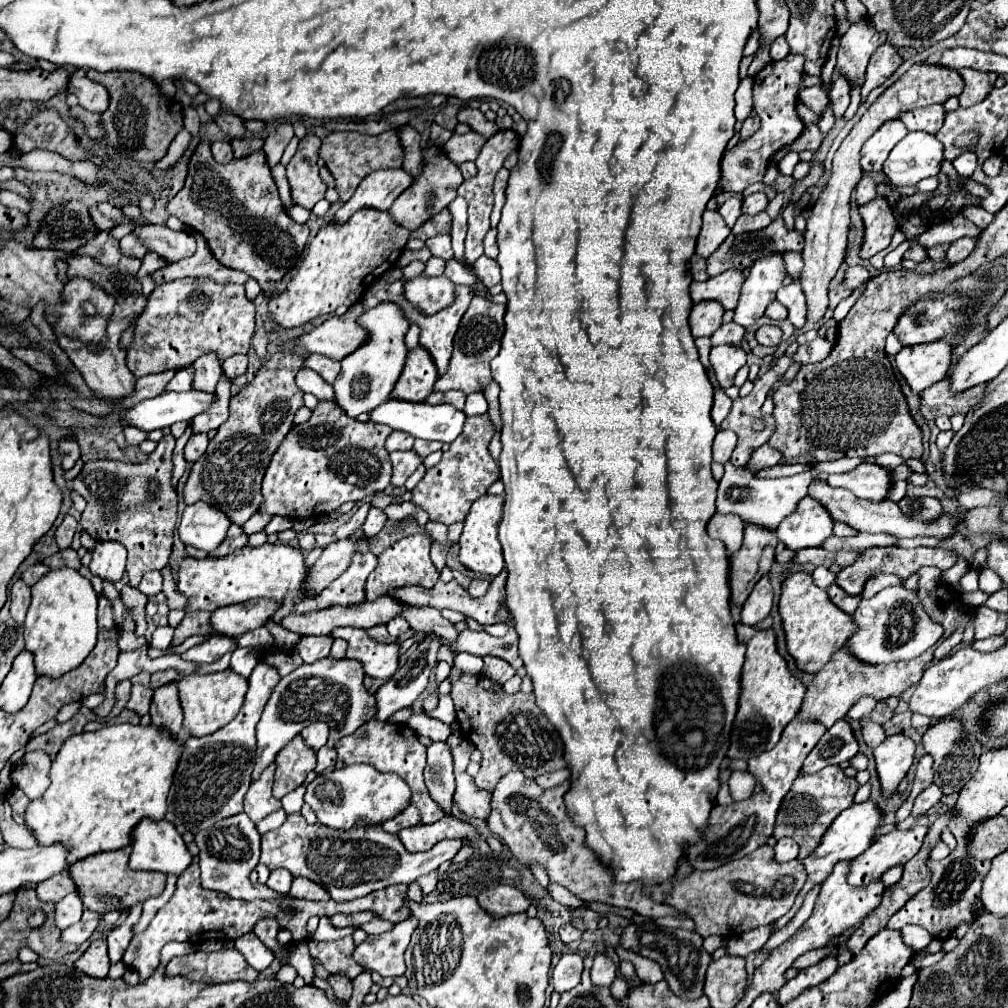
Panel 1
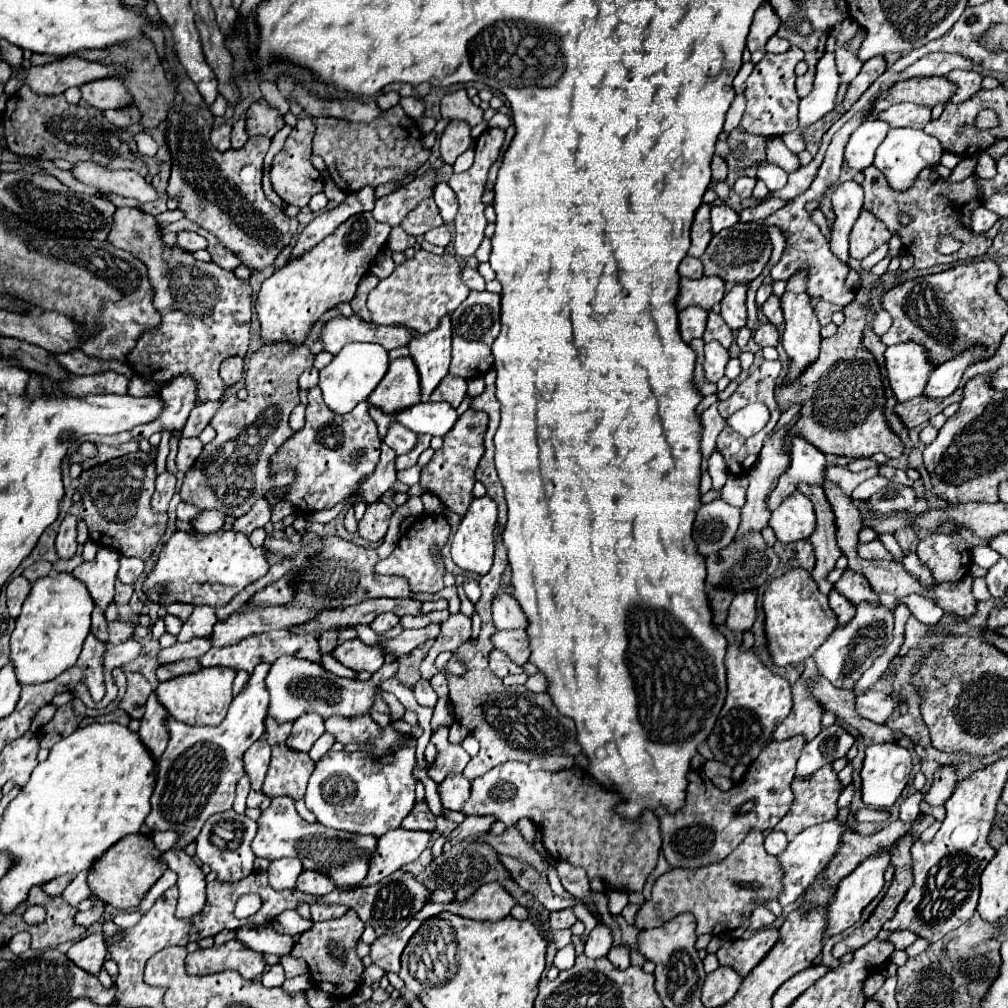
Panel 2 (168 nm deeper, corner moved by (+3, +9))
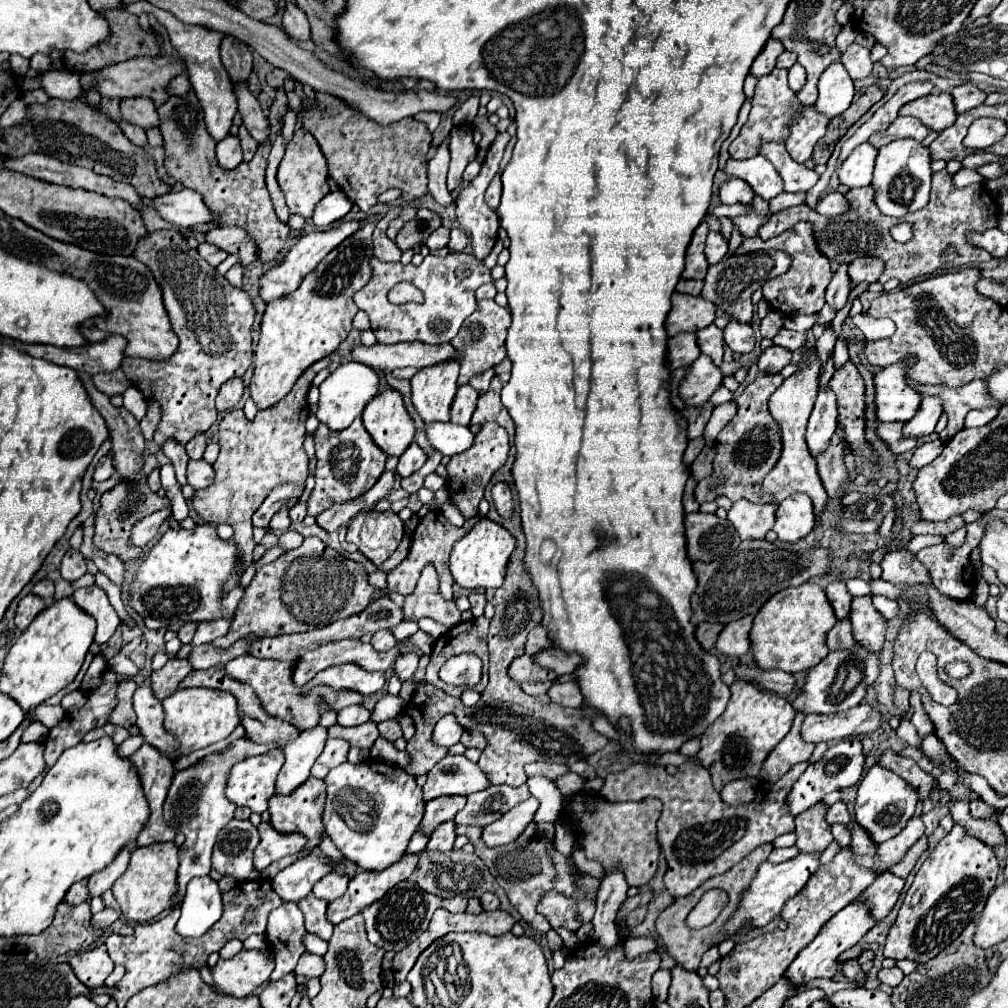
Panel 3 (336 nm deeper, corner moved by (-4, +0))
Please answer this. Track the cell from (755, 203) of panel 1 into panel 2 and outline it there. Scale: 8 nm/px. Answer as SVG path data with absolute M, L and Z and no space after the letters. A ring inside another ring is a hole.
M739 177L735 183L733 183L733 191L741 197L751 197L751 191L755 187L755 181L753 177Z

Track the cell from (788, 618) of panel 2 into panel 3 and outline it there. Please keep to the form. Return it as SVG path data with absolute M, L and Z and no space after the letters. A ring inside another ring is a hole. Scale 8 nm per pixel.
M800 584L784 592L774 594L764 608L754 616L752 628L752 652L762 670L784 670L788 674L804 672L816 666L826 654L826 634L832 630L836 616L824 590L818 584Z

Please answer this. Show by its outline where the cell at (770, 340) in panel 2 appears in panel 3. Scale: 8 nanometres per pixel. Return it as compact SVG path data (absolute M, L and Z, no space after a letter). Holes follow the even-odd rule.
M770 346L762 352L762 356L758 358L758 366L762 370L766 370L768 374L776 374L780 372L792 358L792 352L782 348L782 346Z

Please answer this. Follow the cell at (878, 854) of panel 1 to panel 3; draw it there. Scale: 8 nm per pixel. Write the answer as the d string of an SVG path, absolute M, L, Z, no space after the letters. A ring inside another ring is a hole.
M856 900L852 904L848 904L844 910L840 910L834 918L830 918L822 930L818 932L818 936L808 944L808 948L804 948L804 952L800 952L800 956L796 956L796 960L792 962L792 968L788 968L786 976L790 978L792 984L804 984L812 978L832 978L836 972L836 958L856 946L860 942L860 938L874 926L874 918L872 918L872 910L868 908L868 904L864 900Z

